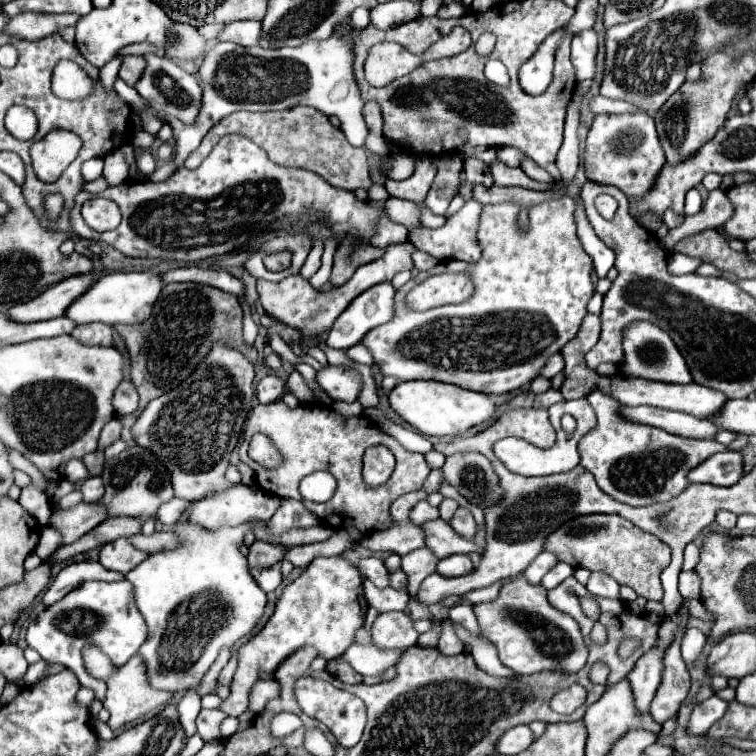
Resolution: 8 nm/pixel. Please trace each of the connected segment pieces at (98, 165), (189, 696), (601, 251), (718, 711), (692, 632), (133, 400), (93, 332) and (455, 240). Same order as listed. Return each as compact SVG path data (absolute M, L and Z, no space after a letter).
M93 158L93 160L87 160L83 166L81 166L81 174L87 182L93 182L101 176L104 168L103 158Z
M189 690L177 704L179 710L179 722L185 730L185 742L187 738L191 738L195 734L195 718L201 710L201 698L197 694L197 690Z
M577 194L577 198L575 198L575 222L577 222L579 240L581 240L583 248L585 248L585 252L593 258L597 276L599 276L599 278L607 276L607 272L609 272L609 270L613 268L613 264L615 264L615 252L609 250L609 248L597 238L597 234L591 230L589 220L585 218L585 208L583 208L583 202L581 202L581 196L579 196L579 194Z
M715 694L711 698L707 698L705 702L697 704L689 718L687 734L689 736L705 736L707 730L725 714L725 710L727 710L727 702Z
M689 628L685 638L683 638L683 644L681 644L681 652L683 652L683 660L687 664L695 664L699 658L701 658L701 652L703 652L703 646L705 646L705 634L697 628Z
M125 380L125 382L117 388L115 398L113 398L113 406L115 406L115 412L117 412L119 416L127 416L127 414L137 412L137 408L139 408L139 394L137 394L133 382Z
M83 324L77 326L71 334L75 340L87 346L113 346L113 328L105 324Z
M475 198L467 200L465 206L451 218L447 218L445 226L431 230L425 226L419 226L415 232L409 234L409 242L413 242L419 250L435 256L437 260L463 260L463 262L477 262L481 258L481 246L477 242L477 226L483 212L483 204Z

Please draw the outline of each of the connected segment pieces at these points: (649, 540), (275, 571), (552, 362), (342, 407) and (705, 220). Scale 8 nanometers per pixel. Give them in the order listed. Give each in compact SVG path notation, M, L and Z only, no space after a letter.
M587 514L581 518L573 518L573 522L567 522L565 526L559 526L553 534L549 534L543 548L555 554L559 562L567 562L573 568L607 572L621 586L631 586L645 600L661 602L663 598L659 574L671 562L671 548L657 536L643 532L617 514Z
M279 564L265 570L251 570L251 574L263 592L273 592L281 584L281 578L283 578L279 572Z
M553 354L553 358L549 358L549 362L539 370L537 376L543 376L543 378L551 380L555 374L559 374L563 370L563 366L565 366L565 362L563 362L561 354Z
M333 402L333 410L339 412L341 416L359 416L363 412L363 406L359 402L353 402L353 404L347 404L347 402Z
M721 188L709 192L709 198L705 200L705 206L699 214L695 216L687 216L685 222L675 228L675 230L669 230L669 234L659 240L659 244L665 248L665 250L671 250L675 246L675 242L679 242L681 238L687 238L691 234L697 234L705 228L719 228L727 222L727 218L733 214L733 206L731 202L727 200L725 192Z

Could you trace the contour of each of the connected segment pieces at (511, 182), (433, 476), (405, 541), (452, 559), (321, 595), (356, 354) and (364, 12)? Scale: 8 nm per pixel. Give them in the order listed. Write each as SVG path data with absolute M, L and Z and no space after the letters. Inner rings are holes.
M501 160L491 164L491 172L493 172L495 182L501 186L523 186L523 188L531 188L531 190L541 190L541 182L535 182L529 176L525 176L521 168L505 166Z
M431 470L431 474L427 476L427 482L421 486L421 490L423 490L425 494L439 492L439 488L441 488L443 482L445 482L445 480L443 480L443 472L439 472L439 470ZM439 474L441 474L441 476L439 476Z
M421 490L409 492L401 498L397 498L391 506L391 518L393 526L385 532L369 534L365 540L361 540L363 546L371 550L385 550L385 552L397 552L399 556L423 548L425 538L421 532L421 526L415 526L409 522L409 512L415 502L421 500Z
M453 554L445 560L439 560L439 564L437 564L437 574L445 576L445 578L465 576L465 574L471 574L473 570L475 570L475 566L467 554Z
M315 558L299 578L285 586L283 596L275 606L275 614L270 617L265 628L237 650L239 664L231 684L231 696L223 702L221 710L235 718L243 714L249 706L249 690L257 680L261 680L261 672L273 674L279 662L283 662L299 648L313 646L325 660L341 656L353 644L355 630L365 620L367 602L361 582L363 580L359 570L345 558ZM331 600L345 600L343 608L335 608Z
M359 342L357 346L351 346L349 350L347 350L347 356L349 358L353 358L355 362L361 362L361 364L373 364L373 356L369 354L369 350Z
M357 8L351 14L351 30L363 30L369 26L369 10L367 8Z

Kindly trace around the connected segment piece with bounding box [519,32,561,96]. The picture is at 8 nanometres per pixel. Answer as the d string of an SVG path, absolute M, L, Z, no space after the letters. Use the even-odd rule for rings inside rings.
M559 32L549 36L541 44L537 54L533 58L529 58L529 62L525 62L521 66L519 84L527 94L539 96L549 88L549 82L553 80L553 60L555 60L555 50L559 46L559 40L561 40Z

